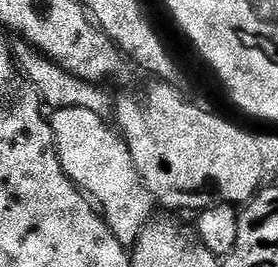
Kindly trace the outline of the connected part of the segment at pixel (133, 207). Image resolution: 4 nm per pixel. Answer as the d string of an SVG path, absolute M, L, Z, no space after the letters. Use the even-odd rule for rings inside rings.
M58 109L51 113L50 123L62 170L96 205L118 242L126 246L135 244L141 230L153 219L154 201L138 174L138 166L134 166L134 158L130 158L128 143L111 123L88 109Z

